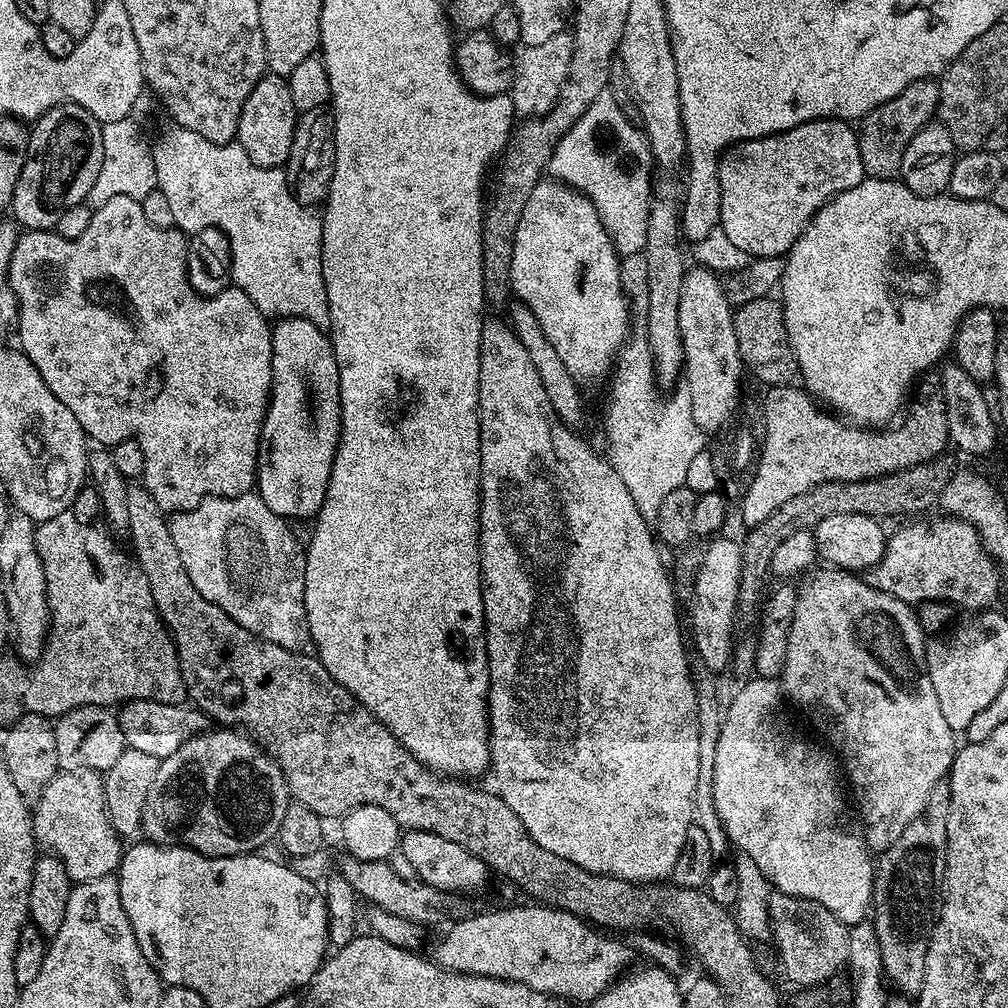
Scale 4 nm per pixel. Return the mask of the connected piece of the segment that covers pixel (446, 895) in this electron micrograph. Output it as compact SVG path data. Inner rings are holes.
M345 855L343 859L338 868L339 875L344 876L346 882L350 882L352 891L357 897L365 896L372 908L381 908L398 918L406 918L410 922L425 926L440 924L443 920L455 922L469 915L470 908L464 901L467 899L459 892L443 892L416 878L407 880L391 868L391 863L382 860L358 861L349 855Z

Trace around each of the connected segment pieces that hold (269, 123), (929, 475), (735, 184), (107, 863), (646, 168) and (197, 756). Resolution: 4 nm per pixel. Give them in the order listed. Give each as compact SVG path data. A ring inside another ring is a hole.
M275 74L264 75L254 86L250 98L246 98L236 131L238 142L246 150L250 162L263 168L287 165L297 119L298 113L290 98L287 79Z
M951 454L934 457L930 462L922 462L918 466L910 466L906 470L898 470L889 476L879 476L873 480L858 482L826 482L810 486L810 490L802 490L802 494L794 494L787 502L782 502L778 510L770 514L761 524L753 524L747 529L744 540L739 541L742 554L742 578L738 586L738 602L736 603L736 622L743 626L757 619L758 603L765 591L764 579L769 579L772 568L774 550L778 550L778 542L782 538L790 538L798 530L815 529L822 518L831 518L834 514L866 514L877 518L884 516L904 516L900 518L916 518L927 508L936 508L942 498L942 490L946 490L946 482L957 472L958 463Z
M808 120L804 124L794 126L785 132L779 132L773 136L763 136L757 140L742 140L732 145L720 158L718 166L718 182L722 194L722 210L720 211L719 226L726 232L727 237L737 246L738 250L744 250L749 258L780 258L783 257L794 246L794 242L802 234L802 230L811 222L812 215L824 205L827 200L832 199L838 192L845 192L854 186L861 184L866 179L864 167L862 166L862 154L860 153L860 137L857 129L846 120Z
M99 771L57 772L46 786L46 790L42 790L40 799L35 801L32 814L32 833L36 835L37 845L45 853L59 858L62 866L66 866L68 877L77 884L113 875L119 869L122 838L114 830L108 817L104 797L104 777Z
M606 87L596 96L588 110L559 140L546 168L555 181L590 197L599 212L604 228L611 234L612 244L615 245L617 253L625 257L643 252L645 248L649 212L654 199L654 191L652 192L654 161L647 136L634 122L633 125L628 120L612 90Z
M224 726L220 732L205 730L199 736L191 736L174 754L163 757L158 766L158 774L154 782L150 785L150 794L146 794L146 806L144 807L144 822L142 825L142 836L145 841L154 844L163 844L165 848L192 848L196 852L201 852L203 856L243 856L245 854L256 854L268 843L275 841L280 834L282 818L286 815L286 810L290 803L290 793L288 783L282 774L280 765L252 739L251 736L240 730L233 730L231 727Z

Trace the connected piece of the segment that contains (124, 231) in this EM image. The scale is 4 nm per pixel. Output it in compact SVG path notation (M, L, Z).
M119 196L118 198L110 198L110 202L106 202L101 208L95 209L90 218L90 226L86 226L86 230L79 238L62 238L55 230L45 230L42 232L25 231L23 235L17 239L14 246L14 254L10 258L10 286L14 290L14 294L18 298L18 306L20 307L20 317L18 318L18 326L16 332L20 336L19 351L30 358L30 362L42 374L42 382L46 382L46 386L50 386L50 390L54 394L54 398L58 398L58 402L62 402L62 406L66 406L66 410L70 410L74 414L74 418L78 418L78 422L82 426L85 437L96 439L95 443L100 446L111 446L122 442L123 440L136 440L138 446L142 446L142 454L146 454L146 470L142 477L142 486L150 494L150 498L154 498L154 502L158 502L158 506L166 514L175 514L178 512L188 512L191 508L196 508L203 500L207 500L210 496L241 496L247 492L253 491L257 487L256 483L256 467L258 466L258 458L260 457L260 435L262 434L262 426L264 419L268 413L268 397L272 394L272 329L269 317L262 315L258 310L258 306L254 306L254 302L250 298L248 292L242 289L229 286L222 289L218 294L213 296L201 296L199 292L192 289L192 283L188 280L188 267L186 266L186 258L188 257L188 241L189 237L181 232L179 228L173 226L166 229L160 229L158 226L151 225L143 214L141 201L134 198L126 198Z

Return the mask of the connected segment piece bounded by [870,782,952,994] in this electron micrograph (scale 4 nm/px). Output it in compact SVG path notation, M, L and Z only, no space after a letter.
M942 782L938 786L934 786L934 790L930 790L930 798L926 798L926 806L922 810L922 814L918 814L918 818L914 818L914 822L910 822L906 826L906 830L902 830L902 838L898 838L898 842L894 842L883 852L874 868L870 912L874 917L881 966L883 975L889 981L892 979L892 984L896 987L895 991L900 994L919 993L926 974L926 954L932 941L930 929L935 925L936 919L940 917L942 903L944 867L948 857L946 822L950 818L951 793L947 783Z

